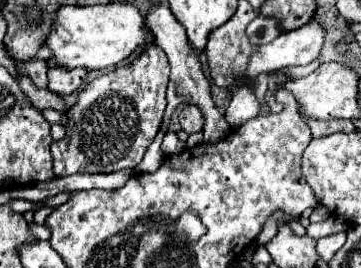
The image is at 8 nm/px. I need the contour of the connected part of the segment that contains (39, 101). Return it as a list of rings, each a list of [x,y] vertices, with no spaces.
[[[19,73],[19,85],[21,85],[23,93],[31,99],[33,107],[37,107],[41,111],[43,109],[55,109],[59,113],[67,113],[67,107],[65,107],[65,99],[63,97],[59,97],[59,95],[47,91],[47,89],[37,89],[27,75],[21,75]]]

